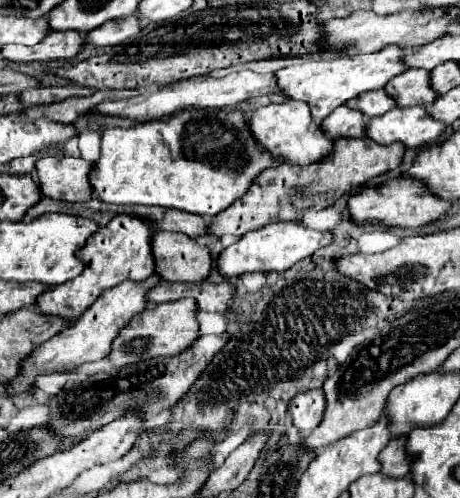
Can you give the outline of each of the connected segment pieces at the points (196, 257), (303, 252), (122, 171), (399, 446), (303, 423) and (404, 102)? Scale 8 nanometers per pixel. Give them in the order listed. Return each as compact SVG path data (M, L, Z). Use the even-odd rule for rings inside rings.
M156 231L152 235L152 255L156 261L156 275L170 283L204 281L212 267L208 247L180 233Z
M284 221L284 223L272 223L268 227L250 231L242 235L234 245L222 249L218 255L218 273L222 277L240 277L244 273L254 273L254 271L286 271L300 259L312 255L320 247L326 247L332 241L332 235L328 231L314 231L314 229L304 229L302 225L294 221Z
M184 109L156 123L112 127L102 133L100 159L90 171L92 191L112 205L160 205L194 215L218 215L240 199L252 179L268 167L282 165L278 159L252 147L252 135L244 127L242 111Z
M396 437L392 439L382 451L380 451L380 463L382 463L382 473L388 477L404 477L410 471L412 459L406 453L406 437Z
M312 389L298 393L292 403L290 403L290 413L292 413L292 423L304 431L310 433L318 427L318 423L324 417L326 409L326 397L322 389Z
M408 69L396 75L384 85L384 91L400 107L426 107L428 103L432 103L432 99L436 99L436 95L432 95L432 89L428 87L428 71L420 69Z

